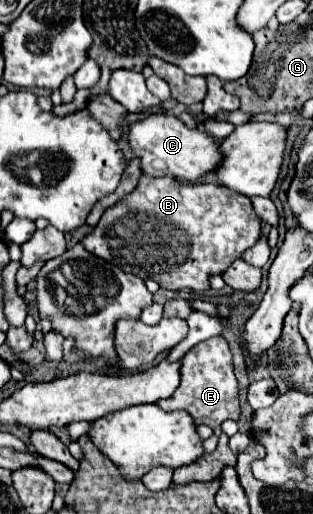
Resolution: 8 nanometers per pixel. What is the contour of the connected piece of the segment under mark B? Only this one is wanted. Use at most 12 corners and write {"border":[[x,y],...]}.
{"border":[[141,176],[81,244],[209,290],[261,218],[217,184]]}

